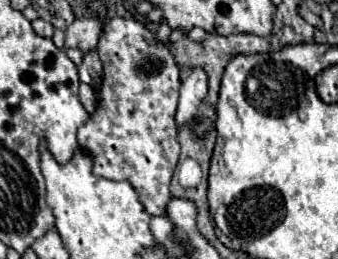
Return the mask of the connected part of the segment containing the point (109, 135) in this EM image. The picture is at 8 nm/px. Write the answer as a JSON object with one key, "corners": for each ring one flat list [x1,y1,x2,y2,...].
{"corners":[[113,17,105,33,97,45,99,57,103,61,103,83,97,91,97,111,89,117,89,121,79,129,77,141,79,147,87,149,95,157,93,173,99,177,107,177,113,181,129,181,145,205,147,213,163,215,165,203,171,199,169,183,179,159,179,139,177,139,177,123,175,111,179,101,179,69,171,55,171,51,163,43,155,43,153,33,137,19]]}

